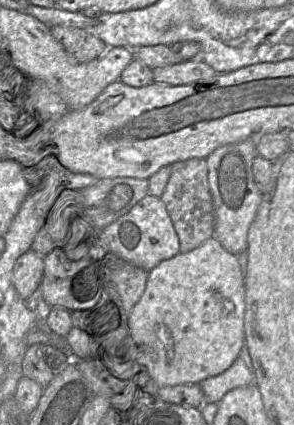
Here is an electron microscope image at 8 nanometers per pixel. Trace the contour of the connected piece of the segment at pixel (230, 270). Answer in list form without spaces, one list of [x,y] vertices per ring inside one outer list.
[[[212,236],[192,251],[178,253],[176,256],[160,262],[155,268],[149,271],[146,289],[128,324],[128,355],[151,374],[156,387],[198,384],[204,379],[223,373],[234,363],[237,357],[239,357],[245,343],[245,307],[245,278],[238,262],[238,256],[227,251],[220,242]]]

